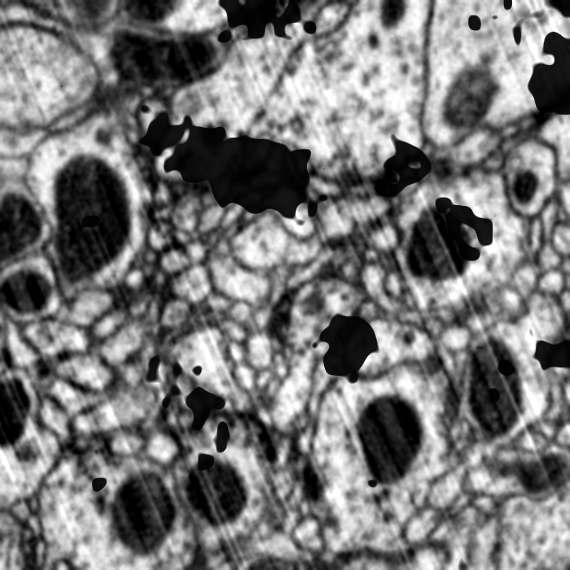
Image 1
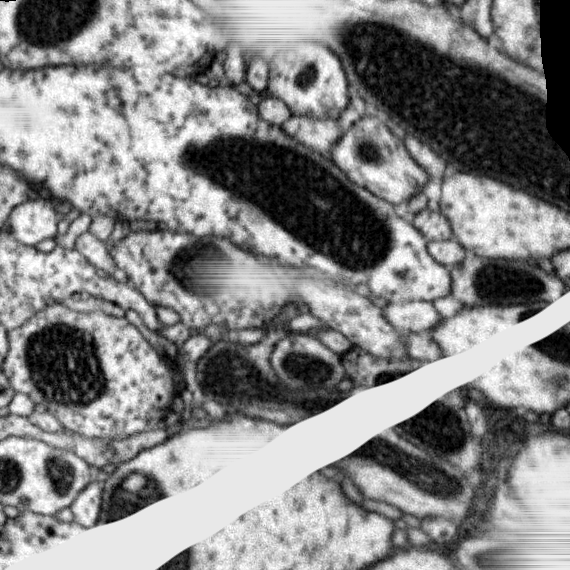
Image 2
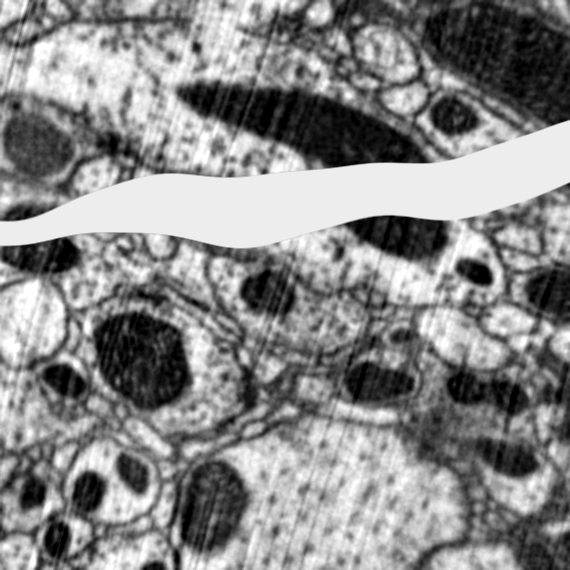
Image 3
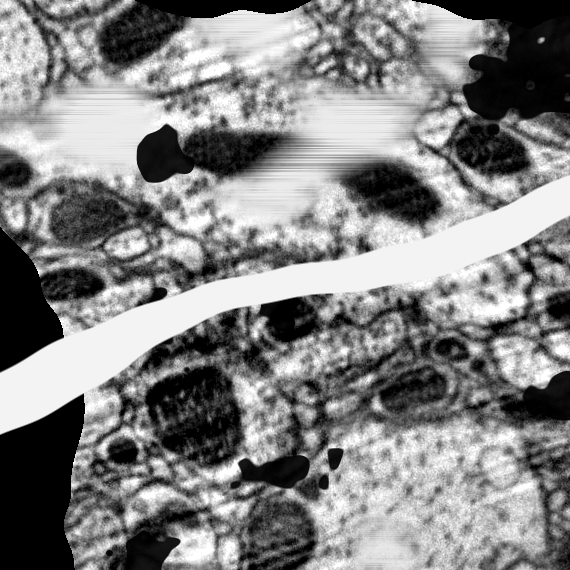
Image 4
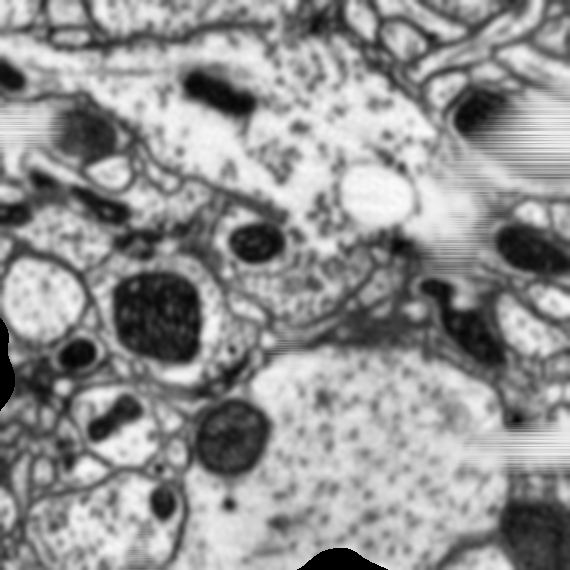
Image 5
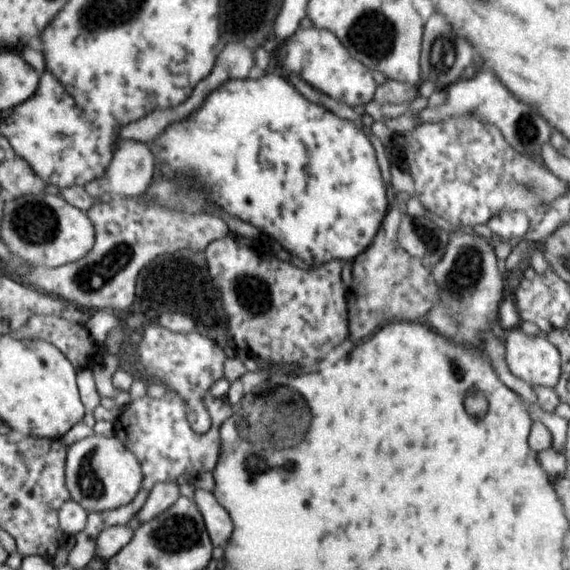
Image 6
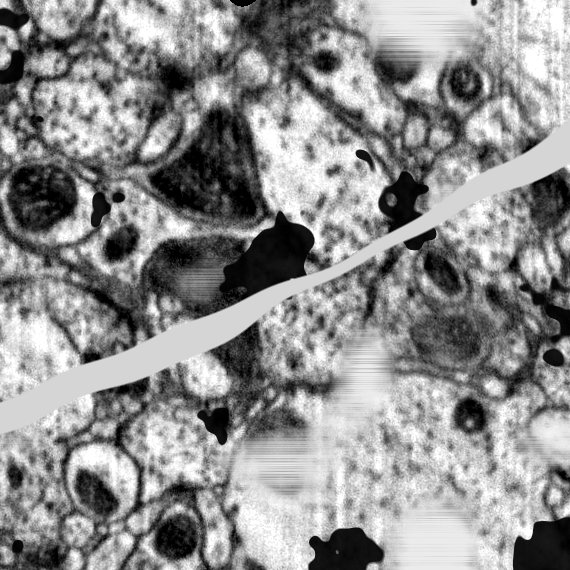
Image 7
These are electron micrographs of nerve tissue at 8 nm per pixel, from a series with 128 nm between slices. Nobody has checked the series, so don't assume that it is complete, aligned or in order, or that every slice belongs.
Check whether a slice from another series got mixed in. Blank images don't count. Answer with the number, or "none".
1

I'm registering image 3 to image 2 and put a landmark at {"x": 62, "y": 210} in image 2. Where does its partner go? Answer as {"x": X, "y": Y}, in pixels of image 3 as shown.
{"x": 136, "y": 155}

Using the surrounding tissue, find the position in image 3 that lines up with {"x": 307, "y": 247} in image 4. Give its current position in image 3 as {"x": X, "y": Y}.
{"x": 280, "y": 260}

